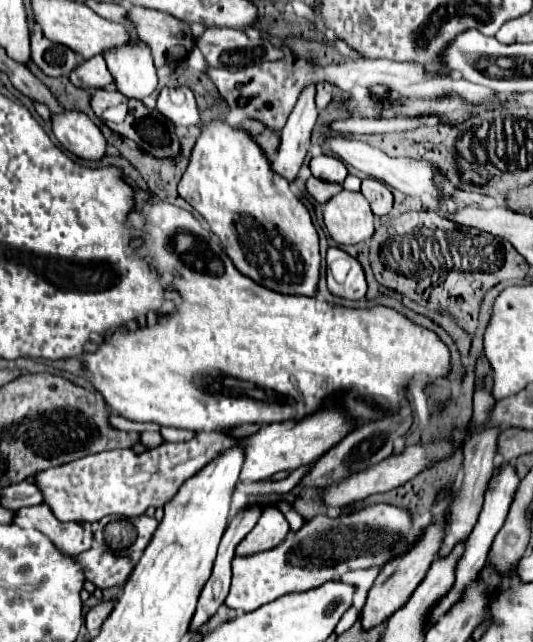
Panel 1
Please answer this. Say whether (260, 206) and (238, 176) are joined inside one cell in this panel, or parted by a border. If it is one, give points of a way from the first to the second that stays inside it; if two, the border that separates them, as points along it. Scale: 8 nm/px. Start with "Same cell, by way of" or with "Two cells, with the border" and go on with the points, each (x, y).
Same cell, by way of (245, 193)

